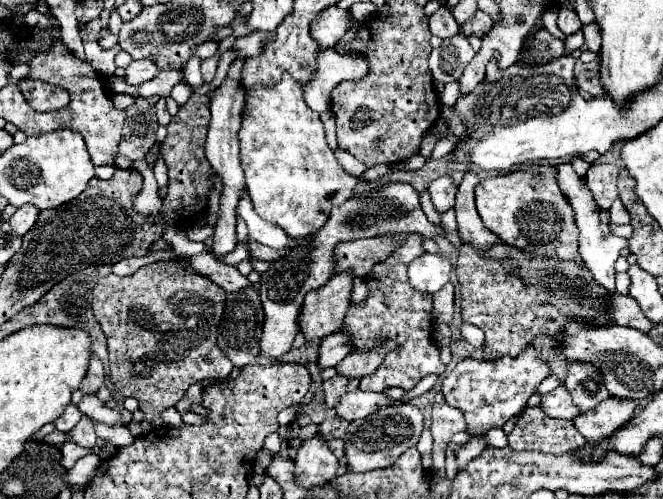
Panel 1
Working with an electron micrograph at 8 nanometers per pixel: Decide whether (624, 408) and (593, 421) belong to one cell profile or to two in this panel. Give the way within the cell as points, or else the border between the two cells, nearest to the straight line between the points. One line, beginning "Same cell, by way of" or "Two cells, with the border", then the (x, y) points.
Same cell, by way of (606, 407)

